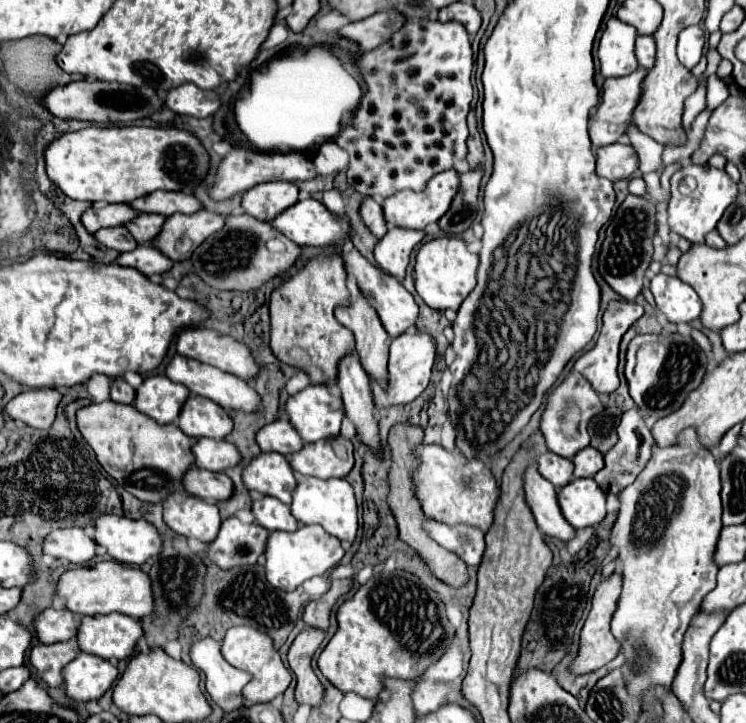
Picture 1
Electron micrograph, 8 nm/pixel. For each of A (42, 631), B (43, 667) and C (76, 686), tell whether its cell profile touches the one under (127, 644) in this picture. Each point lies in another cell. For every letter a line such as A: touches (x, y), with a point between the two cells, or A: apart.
A: touches (77, 628)
B: touches (77, 644)
C: touches (98, 656)

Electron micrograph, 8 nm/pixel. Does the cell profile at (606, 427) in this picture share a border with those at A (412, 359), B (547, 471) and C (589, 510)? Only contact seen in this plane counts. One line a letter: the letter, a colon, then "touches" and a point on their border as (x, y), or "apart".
A: apart
B: apart
C: apart

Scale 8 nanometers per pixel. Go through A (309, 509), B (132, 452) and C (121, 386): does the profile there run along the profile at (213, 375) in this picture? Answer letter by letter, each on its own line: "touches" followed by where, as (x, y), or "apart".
A: apart
B: apart
C: apart

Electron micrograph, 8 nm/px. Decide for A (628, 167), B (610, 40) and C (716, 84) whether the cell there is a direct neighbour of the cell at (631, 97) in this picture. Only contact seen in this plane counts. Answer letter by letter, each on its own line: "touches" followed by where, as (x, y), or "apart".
A: touches (609, 144)
B: touches (622, 75)
C: apart

